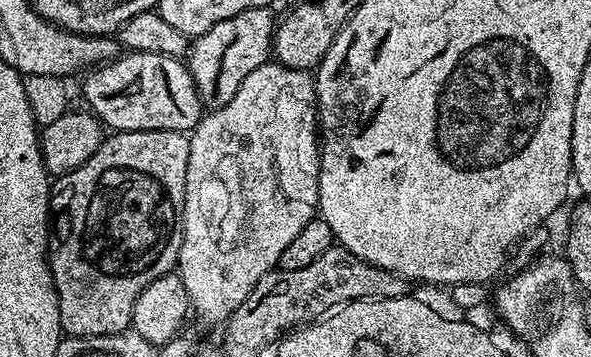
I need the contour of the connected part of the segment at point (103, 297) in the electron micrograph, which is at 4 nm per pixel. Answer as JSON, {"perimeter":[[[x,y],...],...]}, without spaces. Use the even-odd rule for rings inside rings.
{"perimeter":[[[118,131],[109,134],[100,148],[78,169],[59,176],[50,187],[50,262],[60,306],[60,330],[65,336],[118,335],[132,325],[134,301],[138,293],[158,277],[169,274],[177,266],[182,245],[182,213],[186,193],[186,165],[190,157],[189,136],[182,131]]]}

